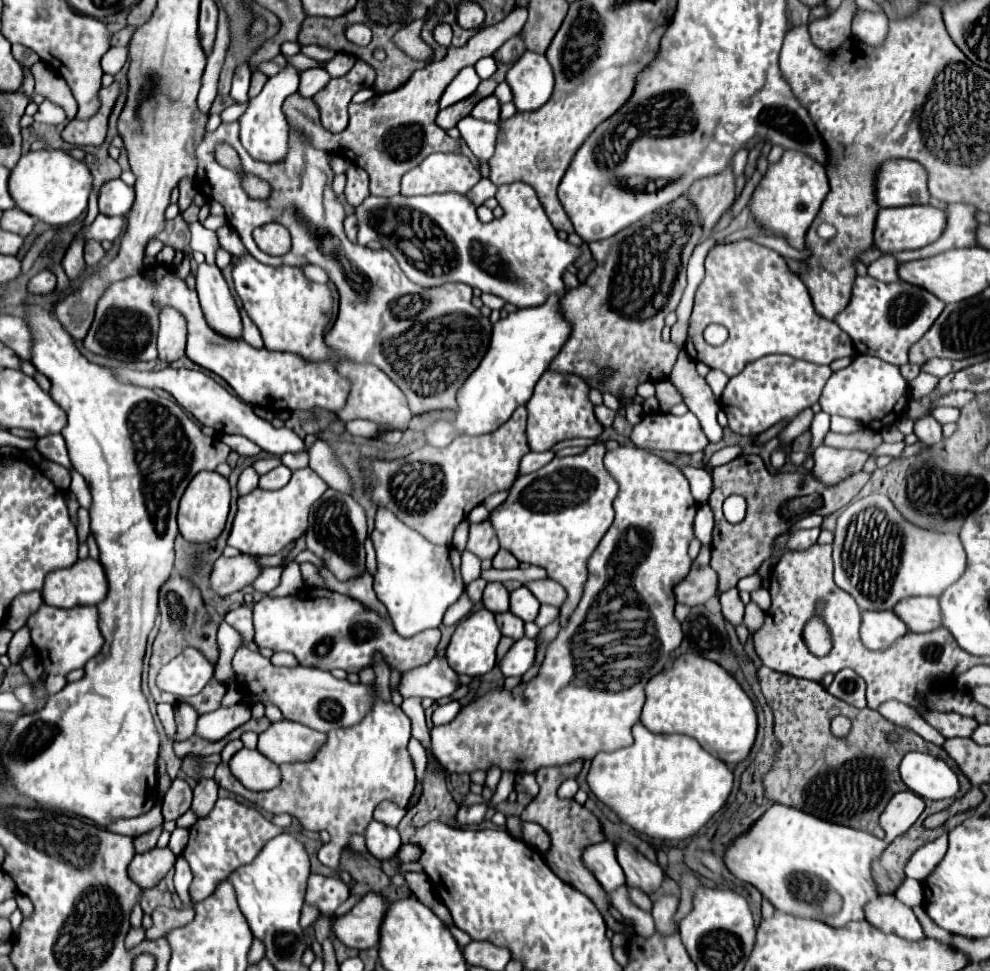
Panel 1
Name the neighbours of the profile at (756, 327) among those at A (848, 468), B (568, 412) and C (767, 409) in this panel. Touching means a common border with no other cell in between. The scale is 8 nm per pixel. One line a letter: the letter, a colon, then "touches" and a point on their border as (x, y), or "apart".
A: apart
B: apart
C: touches (780, 354)

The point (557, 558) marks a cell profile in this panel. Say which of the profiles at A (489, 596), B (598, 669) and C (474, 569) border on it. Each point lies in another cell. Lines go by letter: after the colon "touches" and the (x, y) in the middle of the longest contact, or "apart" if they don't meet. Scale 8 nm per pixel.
A: apart
B: touches (600, 538)
C: apart

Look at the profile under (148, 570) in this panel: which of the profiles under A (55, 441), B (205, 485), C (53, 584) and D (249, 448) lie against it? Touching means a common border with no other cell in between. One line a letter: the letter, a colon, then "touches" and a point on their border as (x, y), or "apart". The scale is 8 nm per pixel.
A: touches (66, 449)
B: touches (182, 496)
C: touches (106, 579)
D: touches (225, 443)

